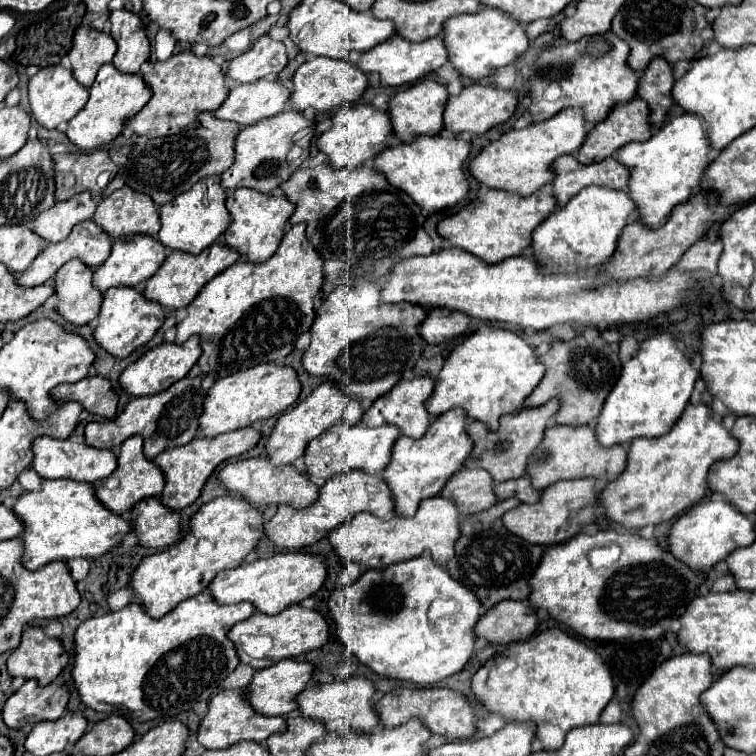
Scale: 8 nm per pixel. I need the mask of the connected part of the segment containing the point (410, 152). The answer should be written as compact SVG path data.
M418 136L412 142L402 142L390 146L374 158L374 166L386 174L386 180L400 190L406 190L410 198L428 212L444 210L456 206L470 192L470 182L466 178L466 162L470 158L472 144L456 136Z

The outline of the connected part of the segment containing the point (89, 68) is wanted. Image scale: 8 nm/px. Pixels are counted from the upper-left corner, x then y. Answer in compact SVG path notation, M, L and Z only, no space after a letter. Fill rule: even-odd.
M86 24L80 26L74 32L72 48L68 52L74 78L90 88L98 68L106 62L112 62L114 54L116 54L116 42L112 40L110 34L98 32Z

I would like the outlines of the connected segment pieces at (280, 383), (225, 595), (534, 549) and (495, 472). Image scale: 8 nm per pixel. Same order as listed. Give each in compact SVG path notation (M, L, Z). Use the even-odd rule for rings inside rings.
M262 362L260 366L228 374L226 378L216 380L216 384L210 388L202 414L202 434L216 436L222 432L246 428L256 420L264 420L278 412L284 412L288 406L292 406L298 400L300 392L302 384L298 372L292 366Z
M280 552L268 558L260 558L250 564L240 564L232 570L222 570L214 582L210 582L210 592L220 604L234 604L248 600L258 612L278 614L292 602L302 602L304 598L316 594L328 578L326 558L318 554L304 552Z
M502 524L492 526L480 534L462 536L456 548L454 558L446 564L452 578L458 578L458 582L464 582L464 586L470 586L474 594L478 594L484 608L492 608L502 600L528 600L530 596L530 576L540 564L540 558L544 554L544 546L534 546L518 538L516 534L510 534Z
M552 398L542 406L524 408L520 412L516 412L516 414L510 414L510 416L502 418L500 428L496 432L490 432L482 422L470 420L468 426L466 426L466 432L474 440L474 450L472 450L470 458L466 460L466 468L484 468L484 470L488 470L492 474L492 478L496 482L524 476L528 458L532 456L536 446L542 442L544 430L554 422L558 406L560 406L558 398Z

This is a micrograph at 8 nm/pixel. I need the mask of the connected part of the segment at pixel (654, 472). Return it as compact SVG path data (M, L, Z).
M688 404L678 422L658 438L636 438L628 448L626 470L600 492L600 502L606 508L610 520L620 522L624 528L642 528L648 524L668 522L680 516L686 508L694 506L708 494L708 470L714 462L722 458L732 458L738 452L738 440L724 428L720 418L714 418L706 404Z

